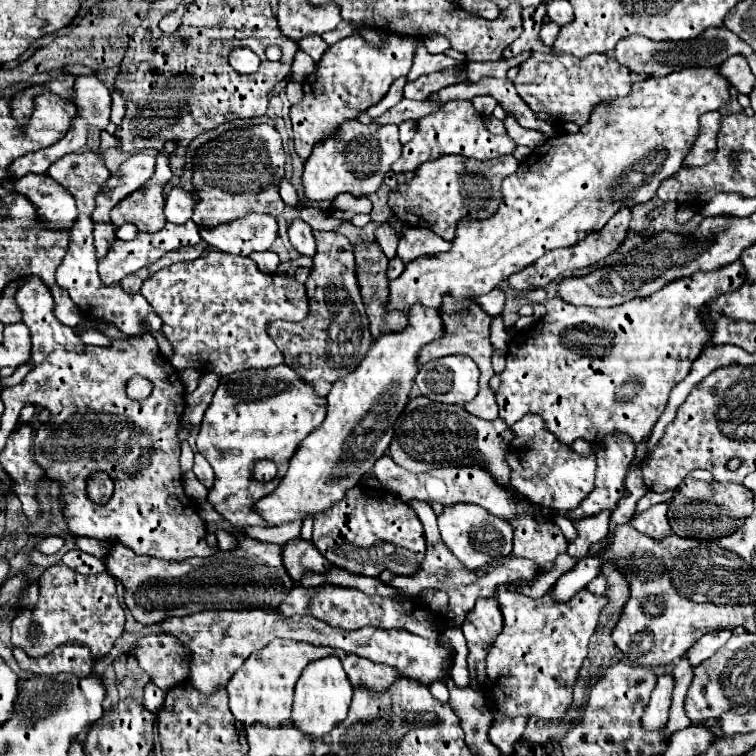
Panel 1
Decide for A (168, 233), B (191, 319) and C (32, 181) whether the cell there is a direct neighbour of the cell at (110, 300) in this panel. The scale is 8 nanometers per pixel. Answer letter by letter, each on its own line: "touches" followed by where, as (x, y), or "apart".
A: touches (101, 279)
B: touches (153, 310)
C: touches (74, 222)

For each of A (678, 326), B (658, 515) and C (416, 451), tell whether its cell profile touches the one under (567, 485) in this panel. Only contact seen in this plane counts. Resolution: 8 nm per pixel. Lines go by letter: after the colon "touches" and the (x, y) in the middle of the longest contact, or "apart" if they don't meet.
A: touches (544, 427)
B: apart
C: touches (510, 466)

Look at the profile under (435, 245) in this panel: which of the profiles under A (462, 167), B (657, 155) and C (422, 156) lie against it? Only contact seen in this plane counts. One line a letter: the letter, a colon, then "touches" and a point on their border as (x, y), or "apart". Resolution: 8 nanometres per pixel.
A: touches (431, 230)
B: touches (426, 255)
C: apart

